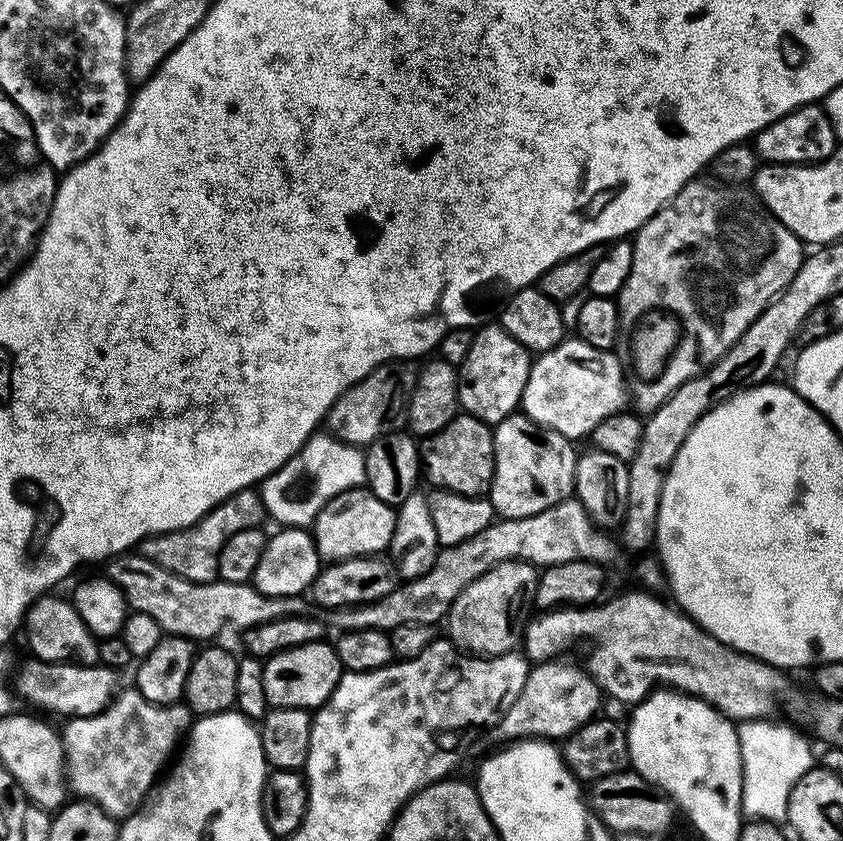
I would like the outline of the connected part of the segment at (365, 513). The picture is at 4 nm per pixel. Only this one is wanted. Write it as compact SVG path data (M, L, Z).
M364 486L351 488L334 498L330 498L330 502L326 502L326 506L322 506L322 510L316 515L315 524L311 525L310 528L312 539L316 541L316 549L320 557L325 561L335 562L337 560L349 560L351 556L366 556L373 550L387 549L390 544L390 528L387 523L385 525L380 524L384 520L380 511L382 511L380 501L377 500L376 495L371 490Z

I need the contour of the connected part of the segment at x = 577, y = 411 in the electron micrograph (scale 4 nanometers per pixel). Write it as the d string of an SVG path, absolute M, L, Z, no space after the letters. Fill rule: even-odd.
M566 338L549 352L539 353L532 361L530 378L526 382L522 401L523 415L529 416L542 428L558 430L558 434L573 442L579 441L579 436L591 437L594 426L598 426L602 418L610 418L610 414L621 411L626 404L626 376L624 380L624 372L614 353L612 350L590 346L579 338Z

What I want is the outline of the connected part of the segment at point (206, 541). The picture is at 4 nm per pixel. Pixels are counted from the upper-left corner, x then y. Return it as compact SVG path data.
M255 487L243 488L211 508L198 523L191 524L189 528L149 536L139 545L138 552L150 562L162 566L162 570L170 570L195 584L208 584L218 577L218 558L222 554L222 546L226 546L226 542L234 538L238 530L261 527L265 523L263 520L266 520L266 513L259 491Z

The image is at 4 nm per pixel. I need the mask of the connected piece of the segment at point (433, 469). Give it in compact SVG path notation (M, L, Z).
M456 414L437 432L423 437L418 447L423 479L428 479L433 489L463 496L484 496L491 489L494 478L492 428L478 418Z

